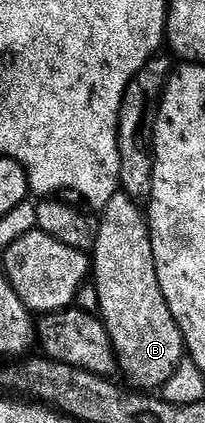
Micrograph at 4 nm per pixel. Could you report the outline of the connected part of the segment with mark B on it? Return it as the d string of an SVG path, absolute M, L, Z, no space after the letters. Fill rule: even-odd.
M119 191L111 199L111 203L107 203L107 207L100 210L99 217L99 239L91 250L91 281L99 291L99 316L105 322L107 335L111 335L120 372L125 372L124 380L138 391L160 390L161 386L167 383L167 379L175 375L181 362L186 360L187 354L179 323L175 323L175 315L171 315L171 307L167 307L167 299L163 299L163 291L159 287L146 210L123 191Z

